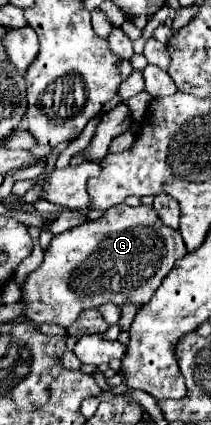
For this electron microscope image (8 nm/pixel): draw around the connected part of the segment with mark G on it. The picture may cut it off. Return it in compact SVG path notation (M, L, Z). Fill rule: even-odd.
M125 203L115 205L107 209L101 219L85 221L53 237L49 249L45 251L43 265L33 273L29 273L29 277L23 283L21 297L27 305L25 317L35 321L35 325L57 323L61 327L69 327L81 311L99 307L101 303L113 303L113 305L135 303L141 307L151 299L151 295L157 291L161 281L169 275L175 261L183 259L185 255L187 249L179 231L167 225L161 227L159 215L155 213L153 207L145 207L145 205L129 207Z

